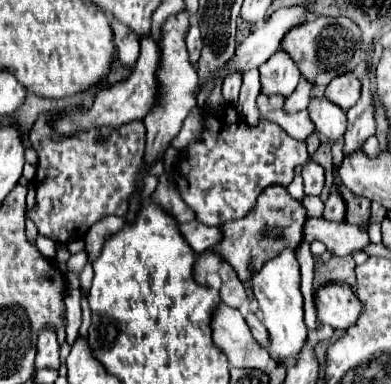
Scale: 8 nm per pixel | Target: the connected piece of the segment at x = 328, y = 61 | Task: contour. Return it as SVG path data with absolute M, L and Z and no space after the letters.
M319 16L319 18L307 20L303 22L303 26L299 24L291 28L281 42L281 50L283 52L287 50L291 60L297 64L301 76L315 86L327 86L333 78L355 70L363 60L361 46L363 46L361 28L351 18L345 18L345 16L339 16L339 18Z

